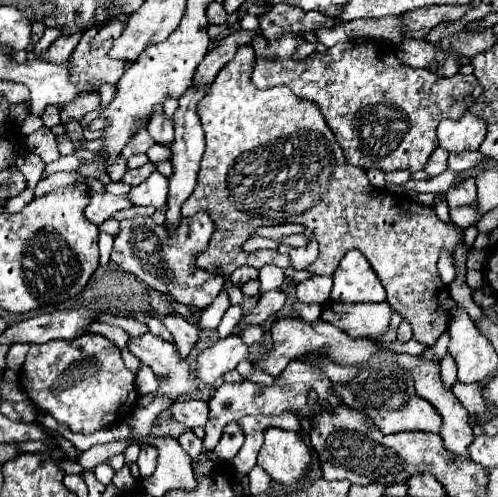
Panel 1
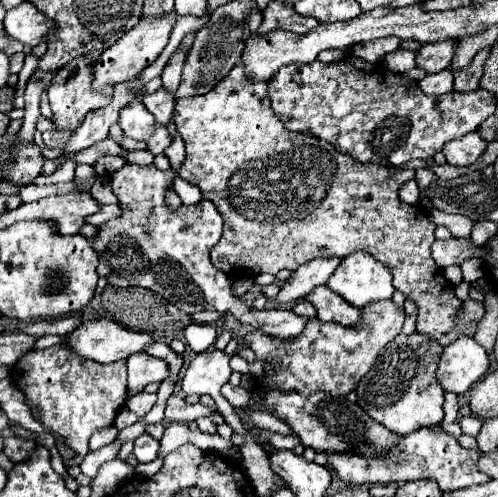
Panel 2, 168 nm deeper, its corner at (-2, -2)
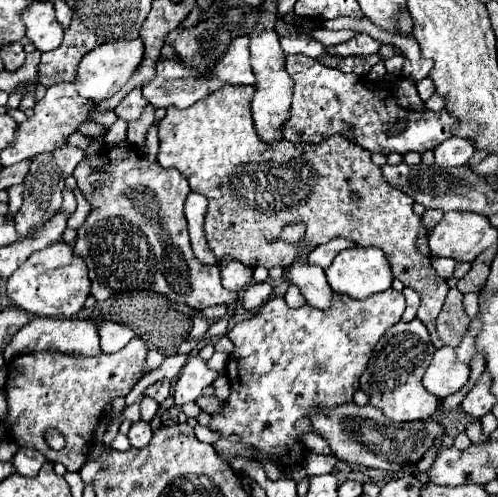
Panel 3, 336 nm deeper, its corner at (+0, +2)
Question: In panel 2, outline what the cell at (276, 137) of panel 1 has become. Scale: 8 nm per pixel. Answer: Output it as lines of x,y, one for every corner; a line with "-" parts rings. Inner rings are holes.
238,63
236,69
232,69
210,93
206,95
200,95
200,97
184,97
182,101
176,101
176,109
174,109
174,123
178,127
178,133
182,135
184,143
186,143
186,161
180,169
180,177
186,179
188,183
196,185
202,193
204,193
204,199
210,199
214,203
214,207
218,209
218,213
224,217
224,235
222,239
218,241
218,245
210,251
210,259
212,259
212,265
220,271
224,271
228,277
232,279
254,279
256,275
260,273
278,273
280,269
298,269
300,265
304,263
310,263
312,259
316,257
338,257
338,259
344,259
348,257
350,253
354,251
368,251
370,255
374,255
380,263
384,263
390,273
392,273
392,283
394,283
394,289
404,293
406,299
414,301
416,307
418,307
418,321
416,321
416,331
418,333
424,333
432,339
436,339
440,345
448,345
452,343
456,337
460,335
473,335
477,330
478,322
460,323
458,321
458,313
460,313
460,305
462,301
454,295
454,287
450,281
446,281
444,277
444,271
438,269
438,265
434,263
432,255
430,255
430,247
434,243
434,229
436,225
428,219
426,211
418,205
408,205
404,201
398,199
398,187
412,179
414,177
414,171
412,169
406,169
402,173
398,173
394,179
388,177
388,171
386,167
378,167
378,165
368,165
368,163
360,163
348,155
342,155
336,147
330,147
324,139
320,137
314,137
312,133
306,133
306,131
288,131
284,127
284,123
276,117
276,113
272,111
270,107
270,101
268,101
268,95
266,95
266,83
260,81
260,83
252,83
246,73
244,73
244,65

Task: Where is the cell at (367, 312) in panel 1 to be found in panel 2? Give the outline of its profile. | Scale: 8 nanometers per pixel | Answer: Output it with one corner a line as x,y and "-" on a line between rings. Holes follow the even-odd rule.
320,285
320,289
314,289
308,295
308,301
318,309
320,321
340,323
344,327
354,327
362,321
362,307
350,305
340,295
332,293
326,285

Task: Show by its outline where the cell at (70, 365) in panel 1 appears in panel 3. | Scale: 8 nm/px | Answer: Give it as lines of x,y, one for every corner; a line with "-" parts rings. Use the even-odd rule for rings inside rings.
134,337
122,351
106,355
64,355
60,351
38,351
20,355
8,363
6,401
8,417
4,419
6,435
20,447
38,449
52,463
62,463
68,471
80,471
88,461
88,453
94,445
94,431
102,419
104,407
120,397
128,395
142,375
146,363
148,345
142,337
-
46,429
58,429
66,437
66,447
54,451
44,439

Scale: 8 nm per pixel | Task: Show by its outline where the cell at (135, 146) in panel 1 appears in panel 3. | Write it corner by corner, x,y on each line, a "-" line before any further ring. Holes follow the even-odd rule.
132,89
114,109
118,117
122,117
124,121
136,121
142,115
142,109
148,105
148,101
142,97
140,89

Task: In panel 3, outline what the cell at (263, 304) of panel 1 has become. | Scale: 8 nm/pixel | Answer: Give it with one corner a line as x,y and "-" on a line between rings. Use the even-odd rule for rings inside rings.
336,237
324,245
318,245
310,255
308,255
308,263
310,265
320,265
322,269
326,269
334,257
342,251
342,249
348,249
348,247
354,247
356,243
350,241
350,239
342,239
342,237

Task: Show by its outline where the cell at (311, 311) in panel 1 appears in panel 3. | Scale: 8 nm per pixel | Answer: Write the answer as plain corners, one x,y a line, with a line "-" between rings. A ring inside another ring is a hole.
290,285
288,287
288,291
286,291
286,303
290,305
290,307
302,307
302,305
306,305
306,299
302,297
302,293
294,287
294,285

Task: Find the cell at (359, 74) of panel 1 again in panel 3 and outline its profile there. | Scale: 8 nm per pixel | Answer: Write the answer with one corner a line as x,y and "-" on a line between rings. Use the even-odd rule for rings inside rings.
288,55
286,71
294,79
292,115
284,129
284,137
288,141
320,143
332,135
352,133
358,145
370,153
404,155
408,151
432,151
438,143
452,137
450,129
454,127
454,119
446,113
446,109
438,113
430,109
424,113
402,109
390,91
372,85
364,77
324,67
306,55

